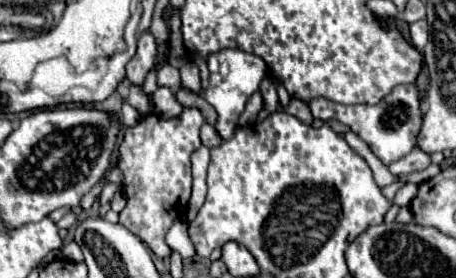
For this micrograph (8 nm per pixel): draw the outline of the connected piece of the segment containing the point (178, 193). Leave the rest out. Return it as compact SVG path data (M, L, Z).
M183 108L177 118L147 114L125 130L119 146L119 168L123 170L123 194L127 198L119 224L139 236L159 260L171 254L165 244L165 232L183 216L191 196L191 154L201 146L199 128L203 124L205 118L197 108Z

